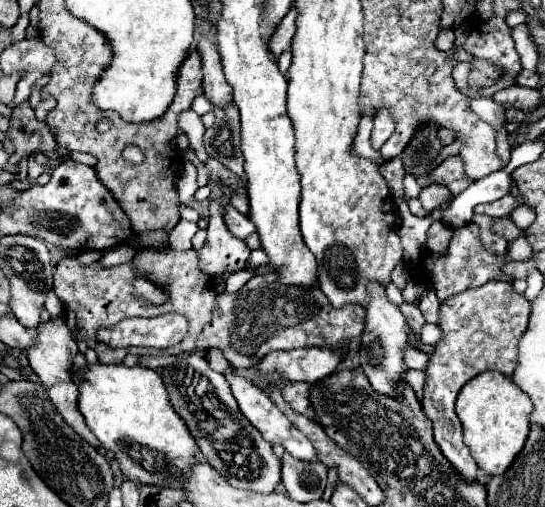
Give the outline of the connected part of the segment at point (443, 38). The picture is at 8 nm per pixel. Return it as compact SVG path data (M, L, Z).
M440 30L440 34L438 34L438 38L436 38L434 46L436 46L438 50L444 50L444 52L448 52L448 50L454 46L454 40L456 40L456 36L454 36L454 30Z

